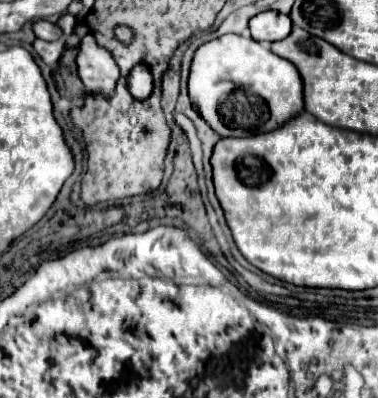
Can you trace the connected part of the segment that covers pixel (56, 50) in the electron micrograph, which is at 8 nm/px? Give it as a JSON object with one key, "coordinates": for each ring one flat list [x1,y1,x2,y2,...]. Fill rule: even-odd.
{"coordinates":[[35,40,33,42,33,48,37,50,37,54,43,58,43,62,47,64,55,64,61,54,63,54,63,48,65,48,65,40,55,40,55,42,47,42,47,40]]}

